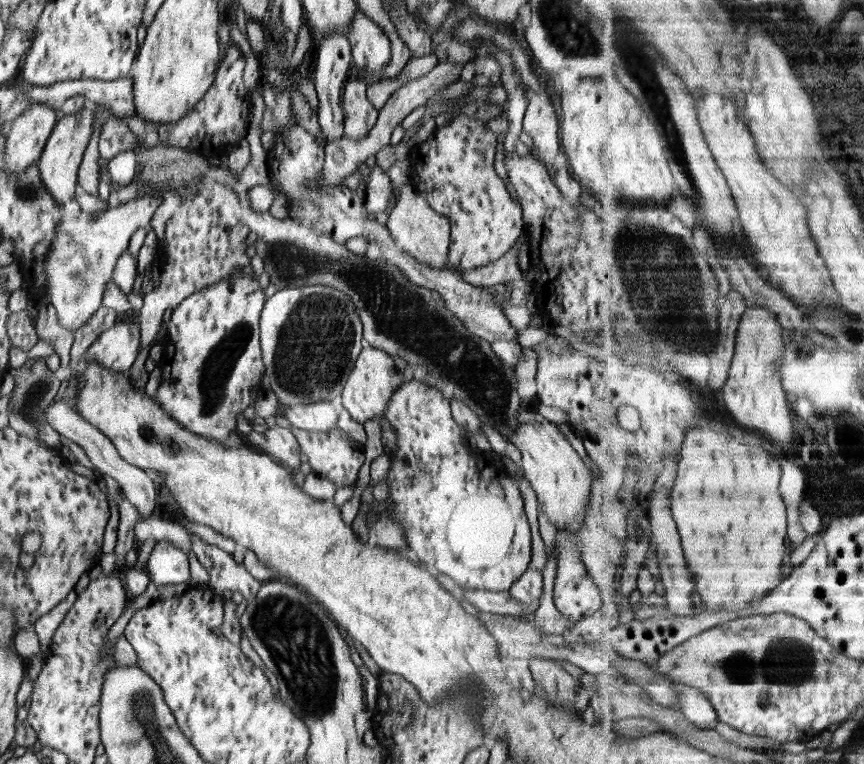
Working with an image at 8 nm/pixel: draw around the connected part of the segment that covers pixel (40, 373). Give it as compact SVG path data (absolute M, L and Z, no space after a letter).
M43 358L30 361L34 367L28 371L24 367L12 368L10 374L14 375L16 383L12 394L12 399L8 405L8 418L10 427L22 436L27 436L36 441L43 441L48 448L59 449L61 447L60 436L58 431L54 430L45 417L45 409L52 404L58 390L60 390L61 381L54 375L54 372L48 370Z

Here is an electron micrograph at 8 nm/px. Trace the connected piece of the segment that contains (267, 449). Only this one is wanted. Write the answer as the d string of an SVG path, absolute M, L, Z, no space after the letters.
M275 426L263 433L251 431L242 436L244 442L255 444L265 455L271 456L276 462L284 465L292 472L300 467L300 446L290 429Z

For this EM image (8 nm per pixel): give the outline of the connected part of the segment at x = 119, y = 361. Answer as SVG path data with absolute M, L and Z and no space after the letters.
M134 322L116 323L90 345L85 364L96 361L113 371L128 372L141 351L140 329Z

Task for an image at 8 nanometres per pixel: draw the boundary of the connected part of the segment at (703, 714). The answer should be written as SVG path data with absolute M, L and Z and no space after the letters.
M676 684L676 687L681 702L680 709L686 713L689 720L705 729L719 727L722 722L720 714L705 690L688 684Z

